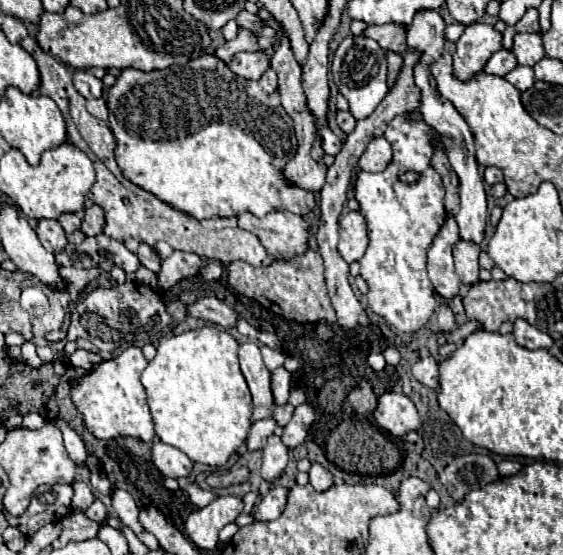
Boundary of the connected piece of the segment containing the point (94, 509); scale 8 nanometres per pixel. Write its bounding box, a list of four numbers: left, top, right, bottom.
[84,500,106,524]

